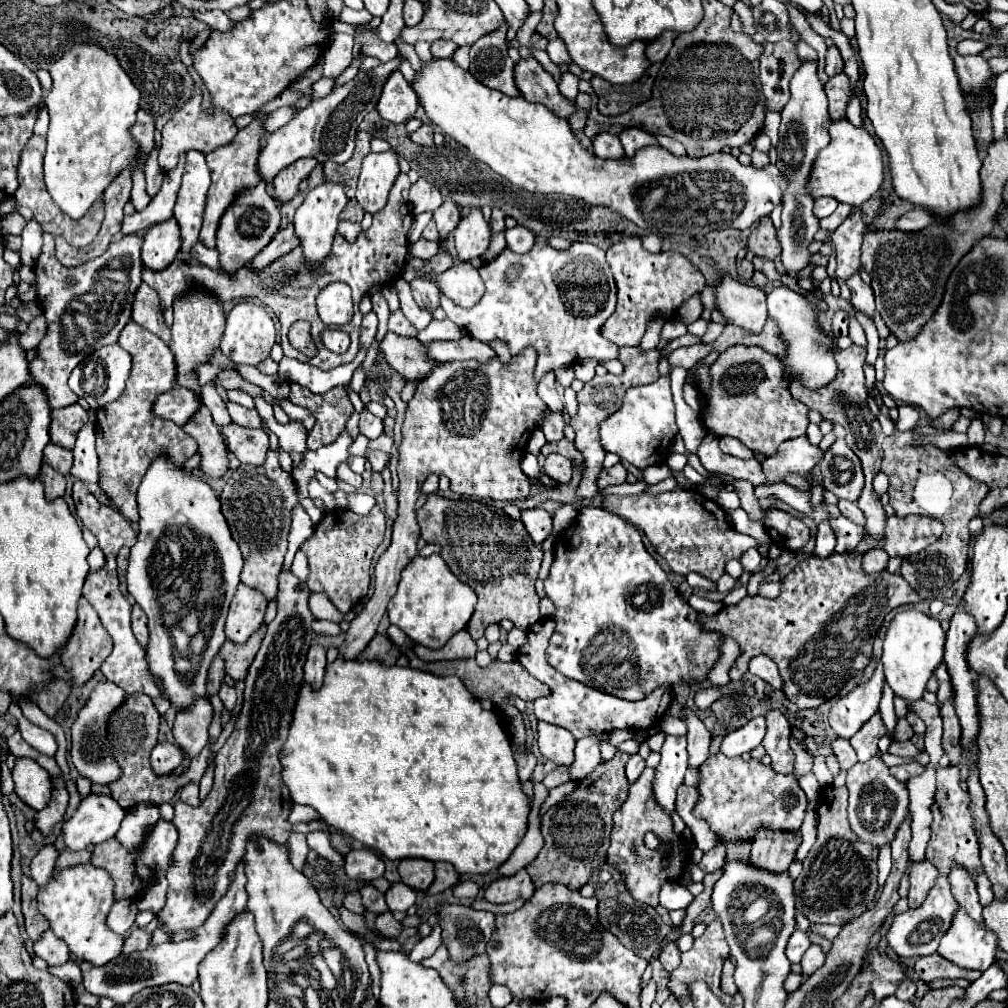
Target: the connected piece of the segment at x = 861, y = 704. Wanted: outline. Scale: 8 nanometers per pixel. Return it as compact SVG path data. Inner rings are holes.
M879 661L873 677L863 685L857 685L851 693L839 699L829 711L829 725L833 727L833 731L843 739L853 737L863 727L863 723L877 713L883 687L885 687L885 677L883 677L883 665Z

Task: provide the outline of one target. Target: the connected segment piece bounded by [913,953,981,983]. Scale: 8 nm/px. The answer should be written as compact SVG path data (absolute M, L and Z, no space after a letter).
M939 953L919 957L913 965L913 971L927 983L931 983L935 979L957 979L957 977L965 977L969 981L975 981L981 975L977 971L969 971L969 969L963 969L959 965L953 965L951 961L947 961Z

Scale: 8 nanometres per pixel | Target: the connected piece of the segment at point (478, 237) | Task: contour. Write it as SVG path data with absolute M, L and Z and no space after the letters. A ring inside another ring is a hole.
M471 209L465 217L461 217L455 229L455 247L461 261L469 261L473 257L481 257L489 245L491 229L481 213L481 209Z

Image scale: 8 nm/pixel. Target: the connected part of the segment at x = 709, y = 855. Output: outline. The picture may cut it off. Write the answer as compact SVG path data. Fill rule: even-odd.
M723 841L721 845L713 847L711 851L707 851L707 853L703 855L703 859L701 859L701 863L699 863L699 867L701 867L703 873L711 873L711 871L717 871L717 869L723 867L725 857L727 857L727 847L725 847L725 845L727 845L727 843Z

